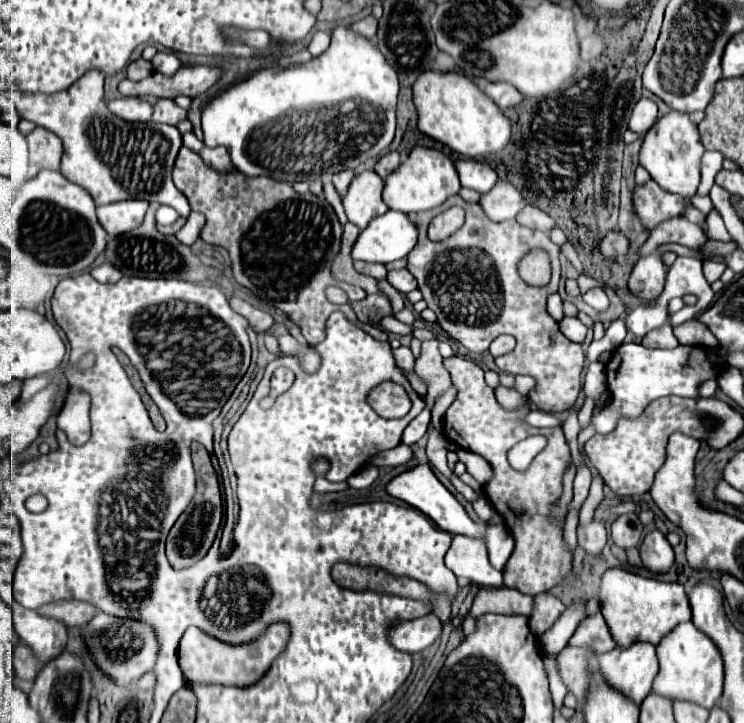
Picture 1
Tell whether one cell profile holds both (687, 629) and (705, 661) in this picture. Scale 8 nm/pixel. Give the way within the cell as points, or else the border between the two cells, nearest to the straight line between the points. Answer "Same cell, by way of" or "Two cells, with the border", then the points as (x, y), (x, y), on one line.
Same cell, by way of (689, 647)

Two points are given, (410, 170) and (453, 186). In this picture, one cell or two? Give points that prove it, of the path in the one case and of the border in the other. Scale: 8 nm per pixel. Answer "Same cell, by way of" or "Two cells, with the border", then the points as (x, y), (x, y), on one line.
Same cell, by way of (414, 181), (441, 171)

